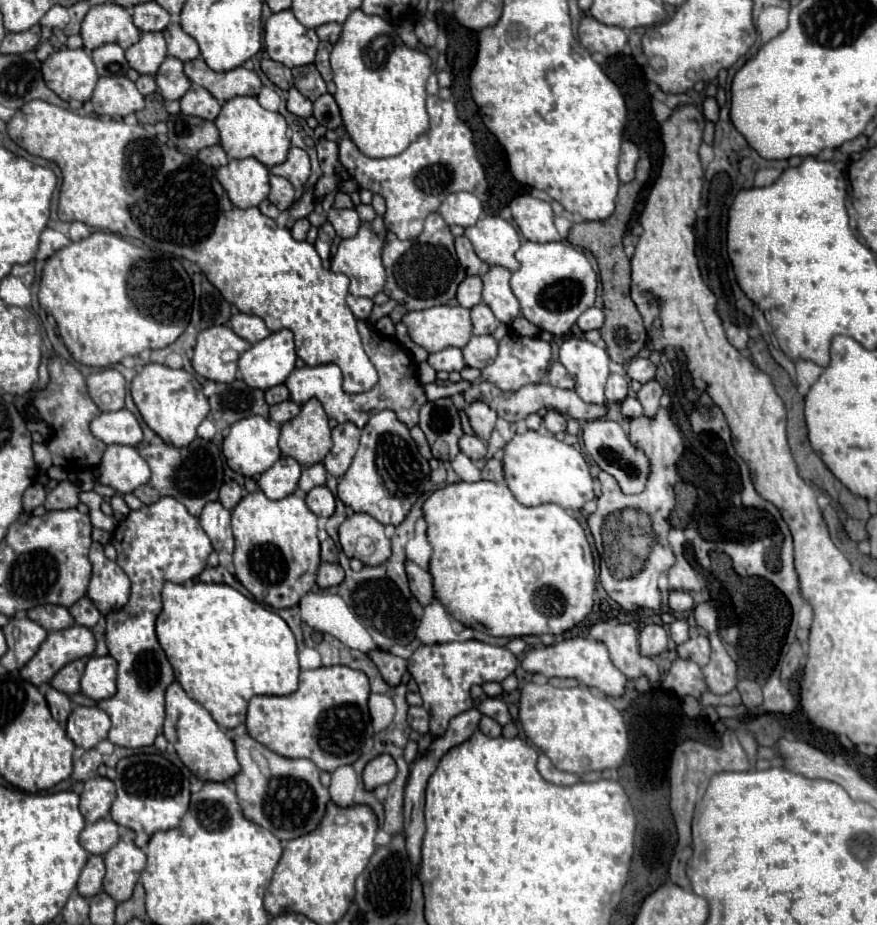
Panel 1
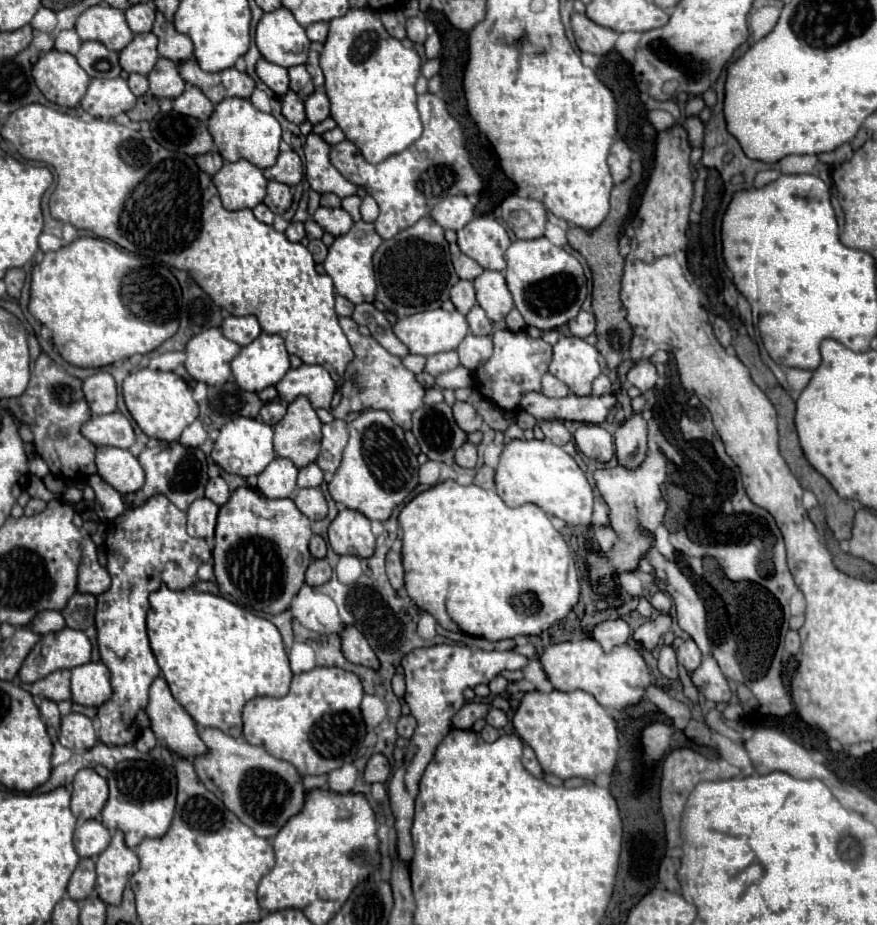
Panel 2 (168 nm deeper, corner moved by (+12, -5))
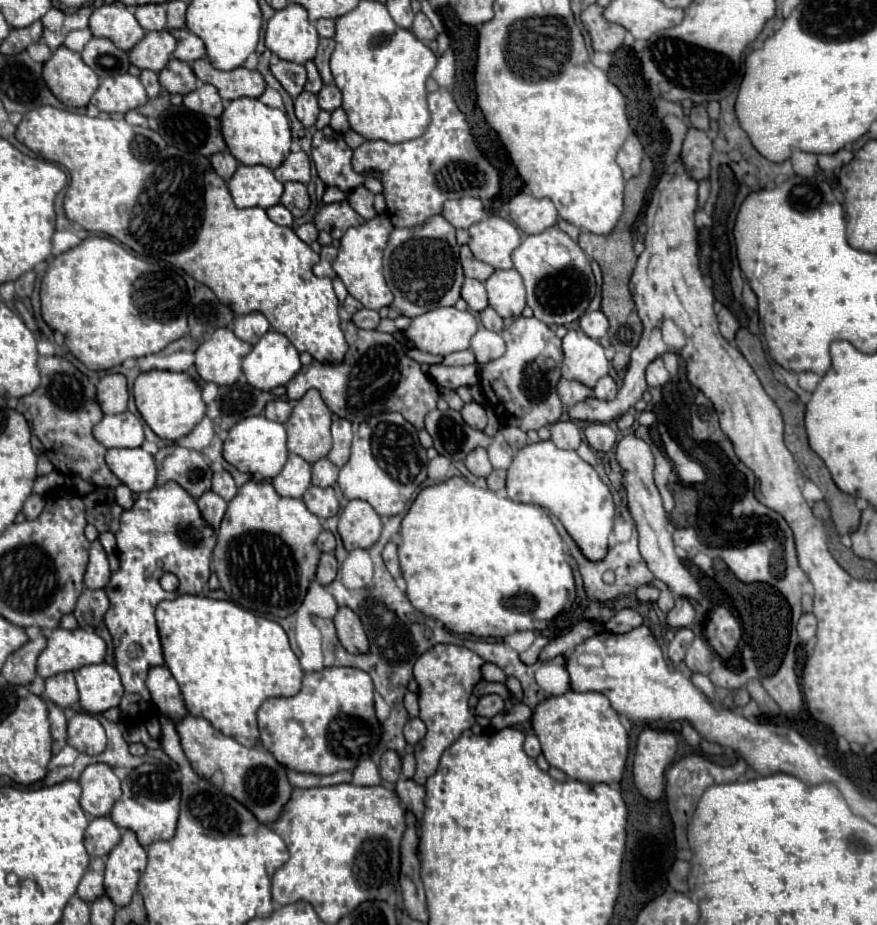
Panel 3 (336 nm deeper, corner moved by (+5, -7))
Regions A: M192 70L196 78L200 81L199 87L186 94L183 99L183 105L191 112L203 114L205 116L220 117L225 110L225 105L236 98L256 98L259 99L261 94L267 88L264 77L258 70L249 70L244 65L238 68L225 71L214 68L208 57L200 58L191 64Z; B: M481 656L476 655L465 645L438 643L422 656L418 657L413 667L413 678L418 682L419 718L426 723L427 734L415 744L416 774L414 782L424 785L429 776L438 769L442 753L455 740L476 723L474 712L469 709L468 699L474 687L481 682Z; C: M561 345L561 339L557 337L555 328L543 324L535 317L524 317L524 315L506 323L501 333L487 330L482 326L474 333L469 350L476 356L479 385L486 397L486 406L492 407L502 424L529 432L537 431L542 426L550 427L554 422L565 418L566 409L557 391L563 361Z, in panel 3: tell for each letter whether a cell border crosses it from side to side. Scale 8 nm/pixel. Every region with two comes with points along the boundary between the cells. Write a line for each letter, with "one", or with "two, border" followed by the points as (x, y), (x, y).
A: two, border (200, 83), (210, 83), (226, 103)
B: one
C: two, border (501, 333), (505, 344), (505, 351), (496, 359), (477, 364)

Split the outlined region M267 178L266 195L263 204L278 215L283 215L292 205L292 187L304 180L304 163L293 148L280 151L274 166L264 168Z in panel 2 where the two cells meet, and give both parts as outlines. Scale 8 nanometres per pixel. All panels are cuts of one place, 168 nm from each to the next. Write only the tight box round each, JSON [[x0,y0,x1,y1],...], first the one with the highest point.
[[263,148,304,187],[263,180,292,215]]

